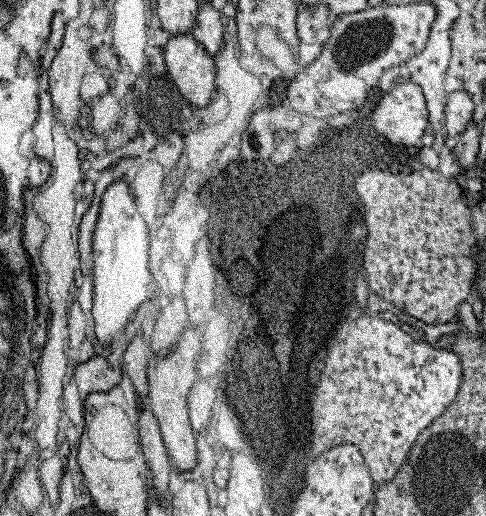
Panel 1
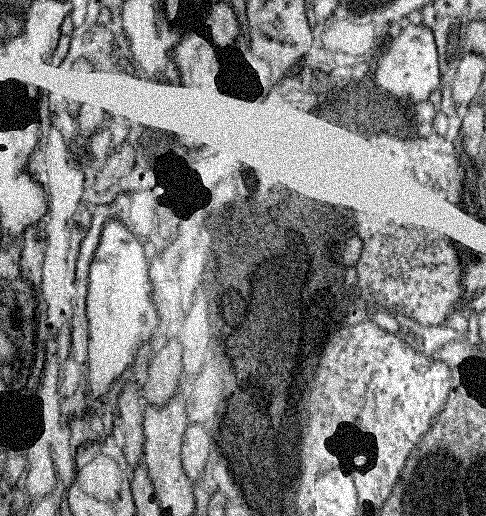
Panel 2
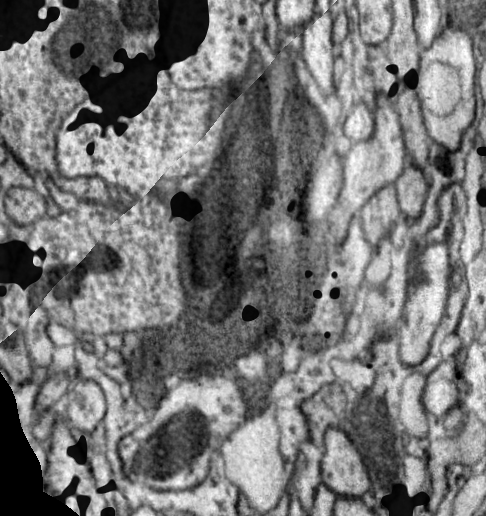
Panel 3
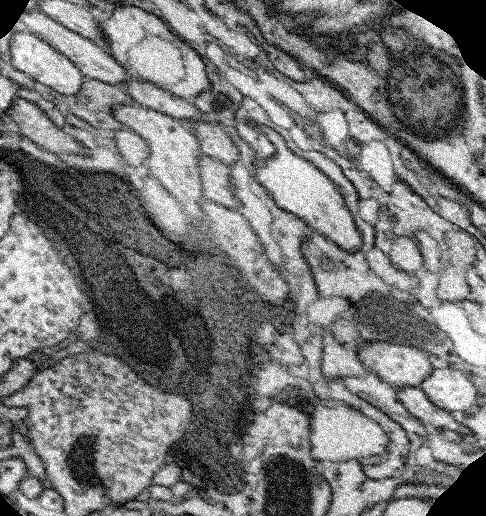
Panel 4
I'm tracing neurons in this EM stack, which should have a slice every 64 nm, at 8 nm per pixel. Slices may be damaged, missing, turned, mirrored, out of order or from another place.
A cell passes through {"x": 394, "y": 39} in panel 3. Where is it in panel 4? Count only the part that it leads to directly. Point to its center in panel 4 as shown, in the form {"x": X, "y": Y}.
{"x": 93, "y": 62}

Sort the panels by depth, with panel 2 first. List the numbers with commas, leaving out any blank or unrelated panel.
2, 1, 4, 3

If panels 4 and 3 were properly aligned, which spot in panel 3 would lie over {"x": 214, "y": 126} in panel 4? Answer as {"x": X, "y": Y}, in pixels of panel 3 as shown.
{"x": 422, "y": 168}

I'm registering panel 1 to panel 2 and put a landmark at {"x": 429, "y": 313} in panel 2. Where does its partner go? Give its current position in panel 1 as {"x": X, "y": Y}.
{"x": 433, "y": 313}

